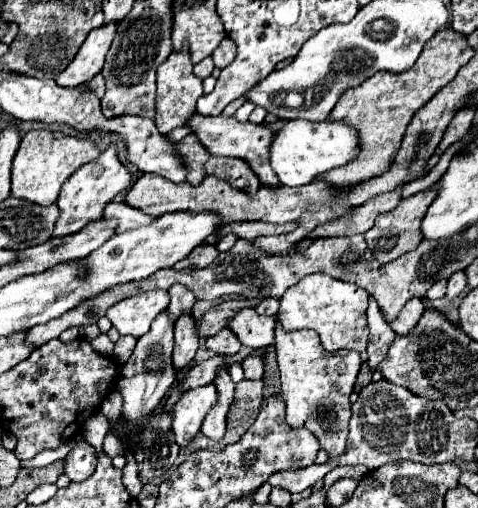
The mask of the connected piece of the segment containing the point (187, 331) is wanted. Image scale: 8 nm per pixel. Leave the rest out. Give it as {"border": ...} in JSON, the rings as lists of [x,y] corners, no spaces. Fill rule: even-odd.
{"border":[[[191,313],[181,315],[175,321],[175,349],[173,349],[173,365],[177,371],[191,365],[197,351],[197,325]]]}

